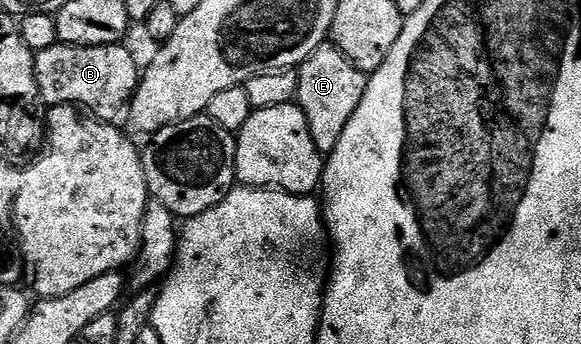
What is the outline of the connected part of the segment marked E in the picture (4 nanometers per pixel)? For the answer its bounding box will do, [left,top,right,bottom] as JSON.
[297,41,368,157]

